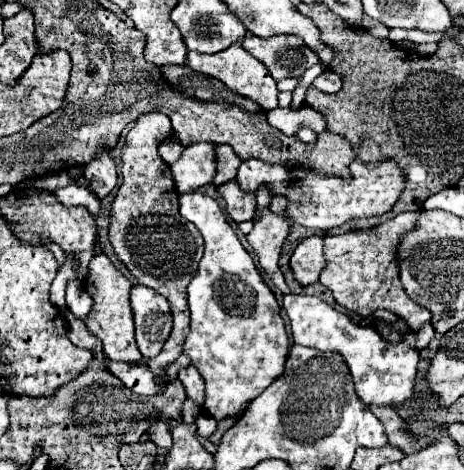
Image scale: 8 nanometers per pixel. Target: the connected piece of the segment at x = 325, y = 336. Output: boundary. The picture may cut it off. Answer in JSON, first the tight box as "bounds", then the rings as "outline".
{"bounds":[284,295,420,407],"outline":[[[284,295],[284,309],[290,319],[294,343],[342,355],[342,359],[350,367],[356,391],[366,405],[398,407],[414,395],[416,365],[420,361],[418,349],[414,349],[414,333],[402,337],[402,341],[406,343],[388,343],[378,331],[374,331],[374,327],[356,325],[348,315],[310,295]]]}

